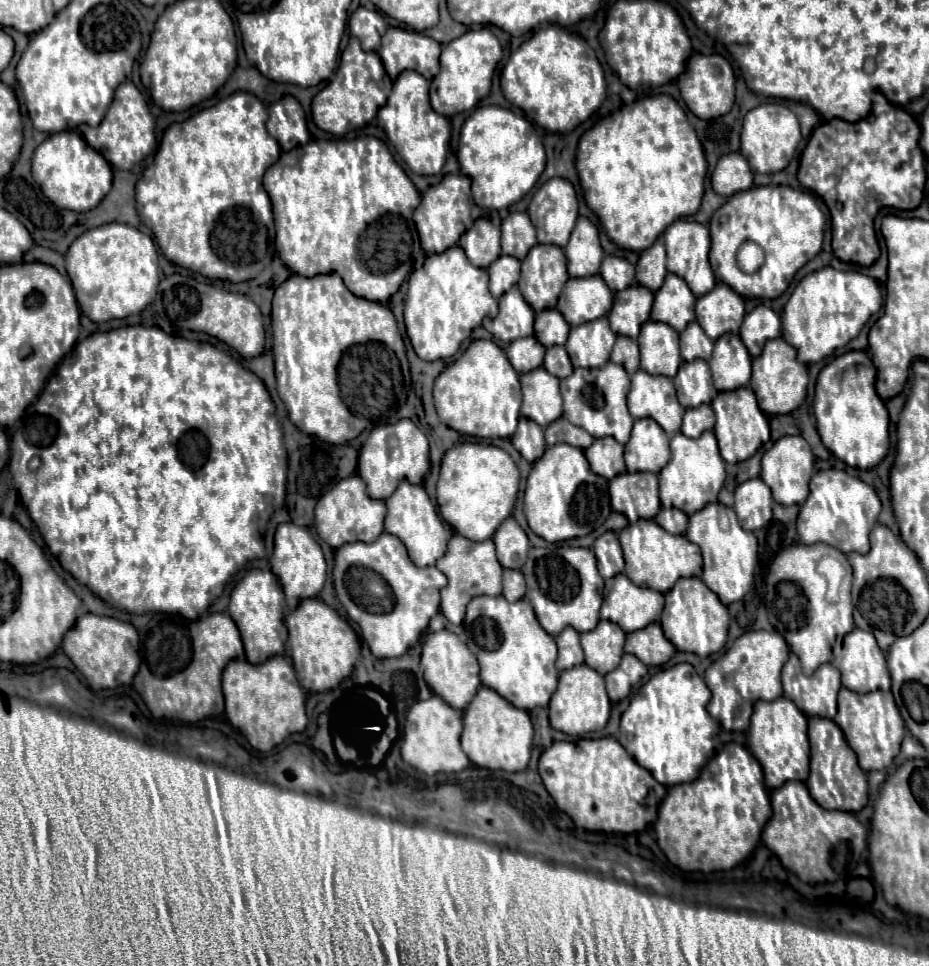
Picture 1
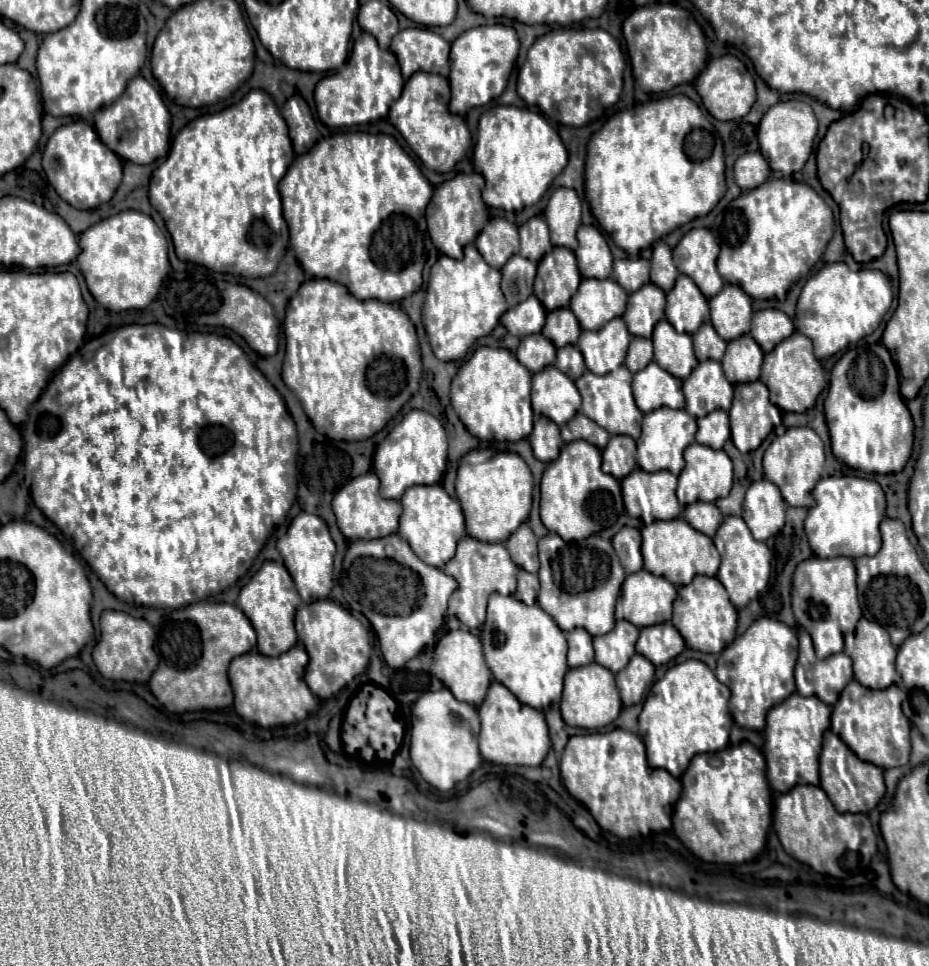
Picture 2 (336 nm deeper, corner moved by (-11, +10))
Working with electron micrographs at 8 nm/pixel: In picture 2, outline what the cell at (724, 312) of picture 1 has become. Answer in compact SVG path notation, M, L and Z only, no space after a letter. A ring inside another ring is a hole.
M725 285L715 297L708 300L712 325L719 337L731 341L749 333L751 323L751 297L737 285Z

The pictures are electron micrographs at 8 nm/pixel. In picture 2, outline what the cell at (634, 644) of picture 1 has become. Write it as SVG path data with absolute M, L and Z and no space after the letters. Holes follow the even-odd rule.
M659 623L641 629L637 641L637 653L647 657L653 665L669 663L683 649L685 649L685 641L683 637L679 637L679 631L671 623Z

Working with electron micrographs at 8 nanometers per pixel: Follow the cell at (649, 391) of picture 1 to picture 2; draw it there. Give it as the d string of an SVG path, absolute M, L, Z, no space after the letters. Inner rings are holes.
M651 361L651 365L641 369L639 373L635 373L633 397L635 397L637 407L643 413L649 413L651 409L659 409L663 405L667 405L671 409L685 407L681 379L669 375L655 361Z

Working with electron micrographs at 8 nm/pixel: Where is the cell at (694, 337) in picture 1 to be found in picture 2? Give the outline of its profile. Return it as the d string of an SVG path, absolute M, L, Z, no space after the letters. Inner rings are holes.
M703 323L699 327L699 331L693 335L693 345L695 345L695 357L699 361L707 361L707 359L721 361L727 347L727 343L715 333L711 323Z

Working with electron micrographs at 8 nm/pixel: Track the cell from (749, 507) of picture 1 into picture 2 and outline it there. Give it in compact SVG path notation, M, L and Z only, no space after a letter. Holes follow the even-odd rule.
M761 479L753 483L745 493L743 519L747 521L753 537L757 541L765 541L771 535L779 533L779 529L783 527L785 509L787 503L783 501L779 487L771 485L771 481L767 479Z

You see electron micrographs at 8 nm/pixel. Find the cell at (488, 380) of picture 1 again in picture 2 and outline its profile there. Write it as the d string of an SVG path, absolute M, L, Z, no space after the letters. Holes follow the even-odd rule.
M479 347L467 363L461 365L453 383L451 383L451 405L467 431L483 441L519 441L529 437L533 429L533 411L531 411L531 371L523 369L515 355L505 347Z

